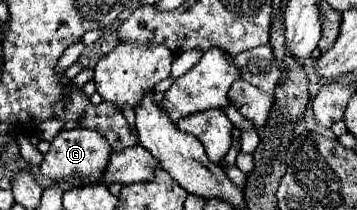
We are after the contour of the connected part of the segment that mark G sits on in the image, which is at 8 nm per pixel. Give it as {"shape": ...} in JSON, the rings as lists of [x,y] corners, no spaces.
{"shape":[[[81,127],[71,129],[71,131],[61,131],[51,141],[51,149],[41,163],[41,175],[47,177],[51,183],[59,183],[59,181],[69,181],[73,185],[97,183],[103,179],[103,175],[107,171],[111,153],[113,153],[113,149],[109,147],[107,139],[99,131],[81,129]]]}

